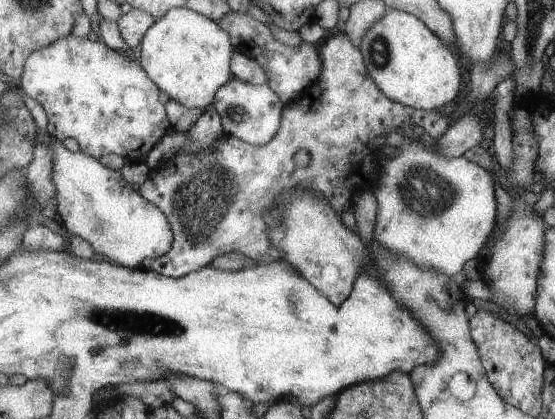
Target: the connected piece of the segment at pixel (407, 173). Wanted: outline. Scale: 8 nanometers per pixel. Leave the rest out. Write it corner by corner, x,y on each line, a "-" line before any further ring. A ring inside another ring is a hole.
412,143
399,144
393,158
379,160
379,182
372,186
372,195
377,201
377,214
373,226
373,239
389,254
399,254
423,270
435,270
453,277
461,266
479,252
495,224
495,196
493,180
485,169
458,156
443,158
431,145

